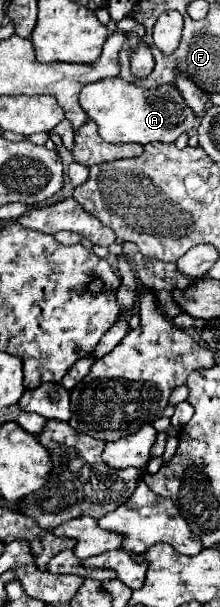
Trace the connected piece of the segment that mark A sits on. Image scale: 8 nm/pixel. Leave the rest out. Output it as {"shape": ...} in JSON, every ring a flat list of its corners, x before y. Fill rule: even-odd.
{"shape":[[107,78,81,88,79,104,87,116,97,124,99,136,111,144,149,144,175,142,179,134,189,132,195,122,193,110,185,104,175,84,161,84,157,88,141,88,123,78]]}

